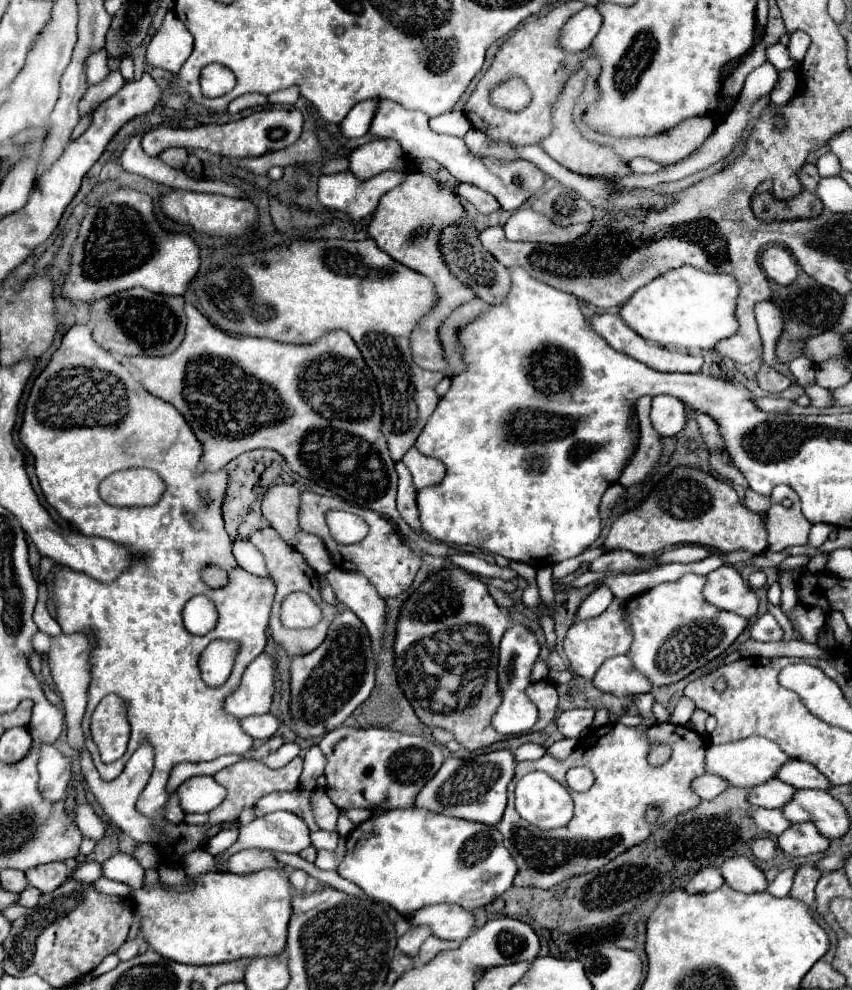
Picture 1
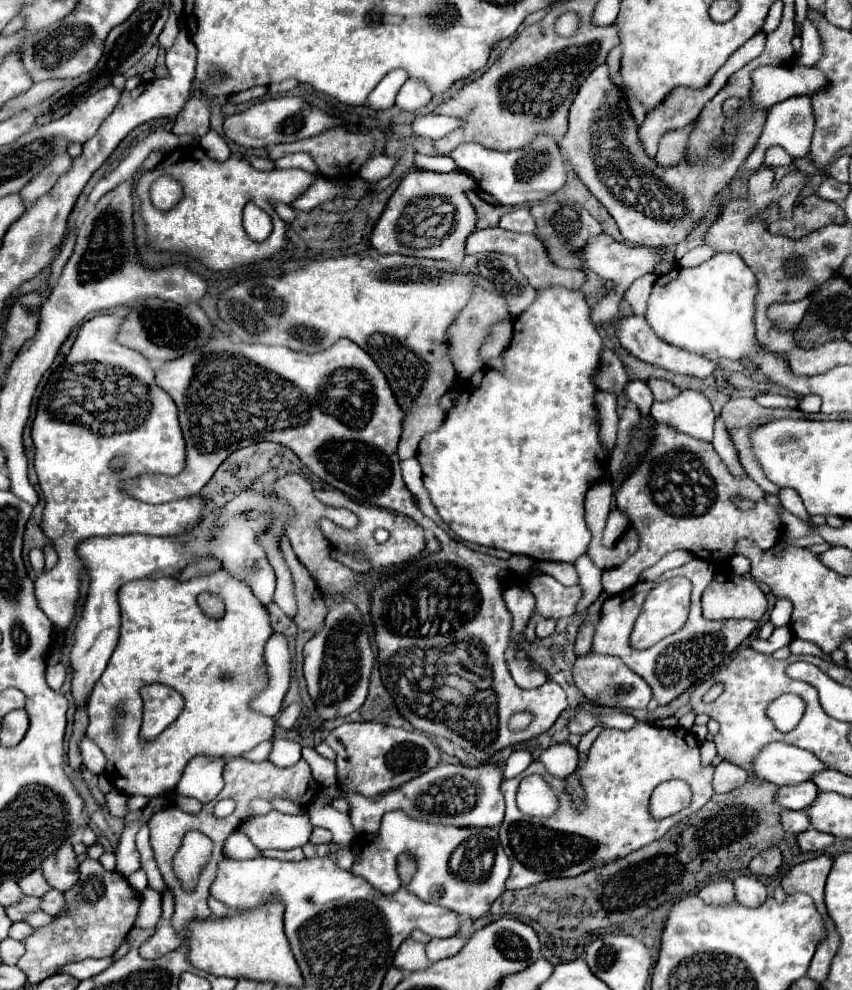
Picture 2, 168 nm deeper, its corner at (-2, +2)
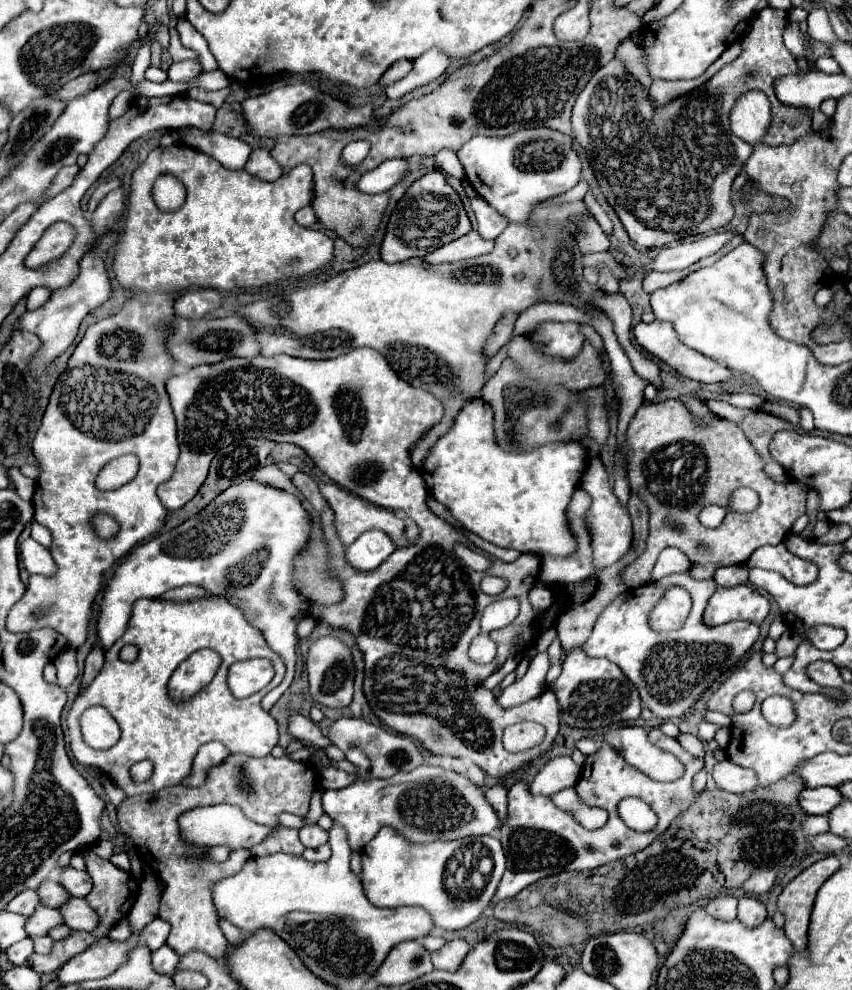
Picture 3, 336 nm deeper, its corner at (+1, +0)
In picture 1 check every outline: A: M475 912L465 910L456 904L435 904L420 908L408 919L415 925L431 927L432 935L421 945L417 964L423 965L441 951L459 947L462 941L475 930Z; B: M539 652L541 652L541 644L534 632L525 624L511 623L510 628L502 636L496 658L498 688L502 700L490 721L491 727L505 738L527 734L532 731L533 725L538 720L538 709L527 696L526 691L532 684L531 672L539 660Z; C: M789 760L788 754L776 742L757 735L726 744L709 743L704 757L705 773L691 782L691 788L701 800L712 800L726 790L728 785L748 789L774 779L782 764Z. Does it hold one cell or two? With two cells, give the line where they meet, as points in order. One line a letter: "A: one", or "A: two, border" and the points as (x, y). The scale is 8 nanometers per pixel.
A: two, border (432, 935), (447, 940), (461, 941)
B: one
C: two, border (705, 773), (719, 775), (728, 784)

